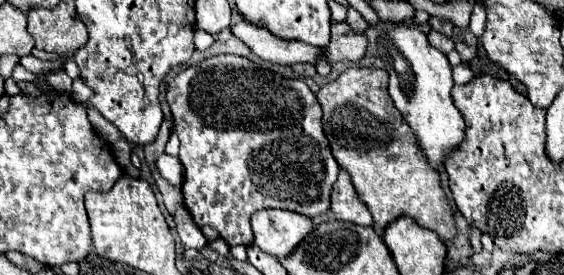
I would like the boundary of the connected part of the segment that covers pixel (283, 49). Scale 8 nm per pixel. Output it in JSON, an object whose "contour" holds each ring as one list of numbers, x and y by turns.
{"contour":[[245,18,231,24,233,36,237,36,253,54,257,54,261,60,271,64,297,64,297,62,309,62,315,64,315,60,321,56,319,48,313,48,305,42,293,42,273,36,269,30,249,24]]}

